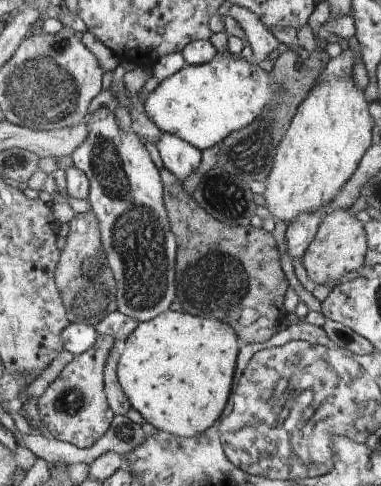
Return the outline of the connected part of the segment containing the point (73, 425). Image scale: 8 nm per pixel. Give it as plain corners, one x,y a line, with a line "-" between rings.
97,335
94,345
62,369
62,373
37,398
38,415
49,435
78,448
91,448
108,431
115,414
108,405
104,391
104,365
108,353
115,347
114,337

